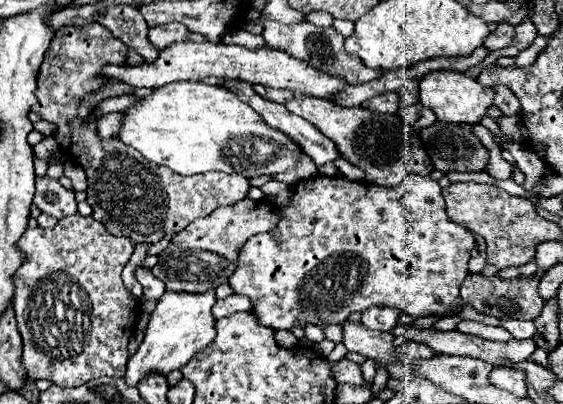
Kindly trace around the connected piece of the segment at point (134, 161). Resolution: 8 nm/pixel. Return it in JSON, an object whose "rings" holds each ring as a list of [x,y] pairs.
{"rings":[[[97,22],[85,26],[67,26],[55,32],[51,46],[37,78],[35,112],[57,124],[55,138],[69,160],[83,166],[87,172],[87,204],[93,208],[93,218],[103,222],[115,236],[125,236],[133,244],[159,242],[165,232],[179,232],[193,220],[211,214],[219,206],[235,204],[249,192],[249,180],[240,174],[207,172],[181,176],[165,166],[151,164],[135,148],[125,146],[119,138],[101,140],[95,130],[95,114],[87,122],[77,118],[77,108],[83,96],[97,92],[103,86],[99,70],[107,64],[125,64],[127,46],[117,40],[107,28]]]}

